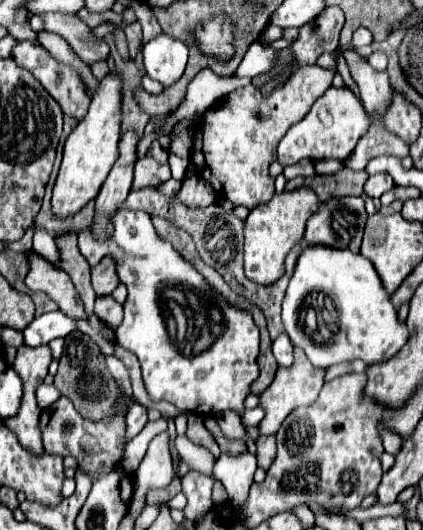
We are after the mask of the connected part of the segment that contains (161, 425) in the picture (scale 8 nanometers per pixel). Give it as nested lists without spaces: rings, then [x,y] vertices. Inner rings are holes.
[[[160,416],[158,420],[150,420],[146,426],[144,426],[144,430],[138,434],[138,436],[134,436],[130,442],[128,442],[128,446],[126,446],[126,450],[124,450],[124,462],[126,462],[126,470],[128,472],[136,472],[136,468],[138,468],[138,464],[142,462],[142,458],[144,458],[144,454],[146,454],[146,448],[148,448],[148,444],[150,444],[150,440],[156,436],[156,434],[160,434],[160,432],[166,432],[166,428],[168,428],[168,418],[166,416]]]

